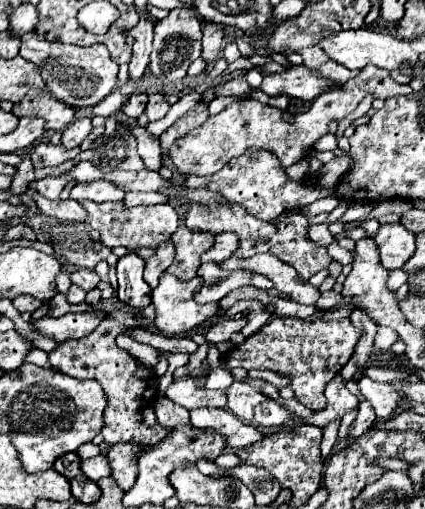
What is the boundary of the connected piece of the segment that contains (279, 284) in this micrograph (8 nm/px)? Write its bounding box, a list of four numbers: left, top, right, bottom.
[222,255,320,305]

